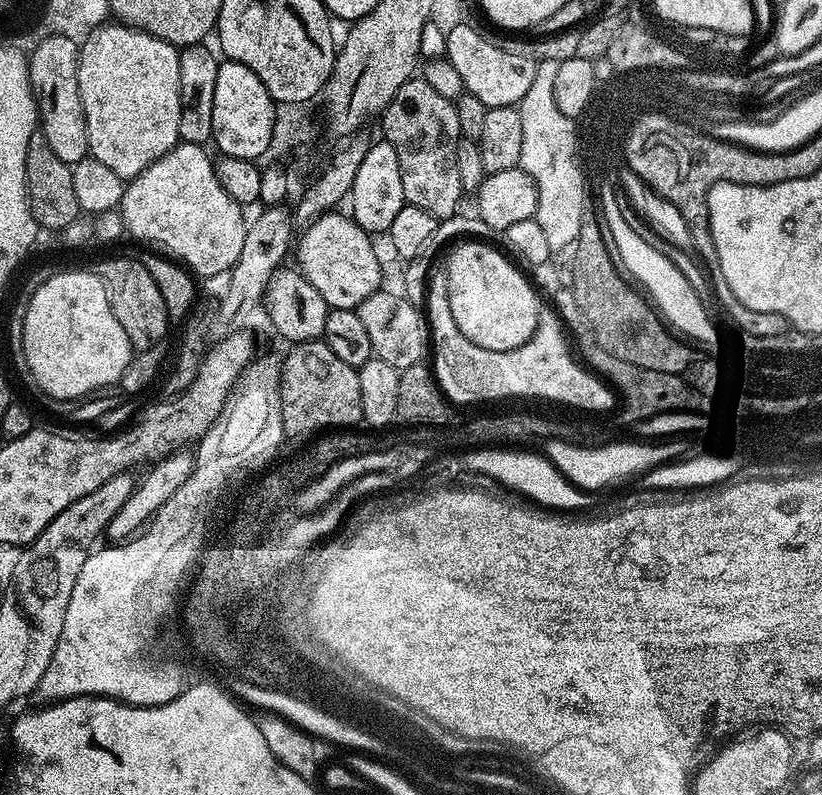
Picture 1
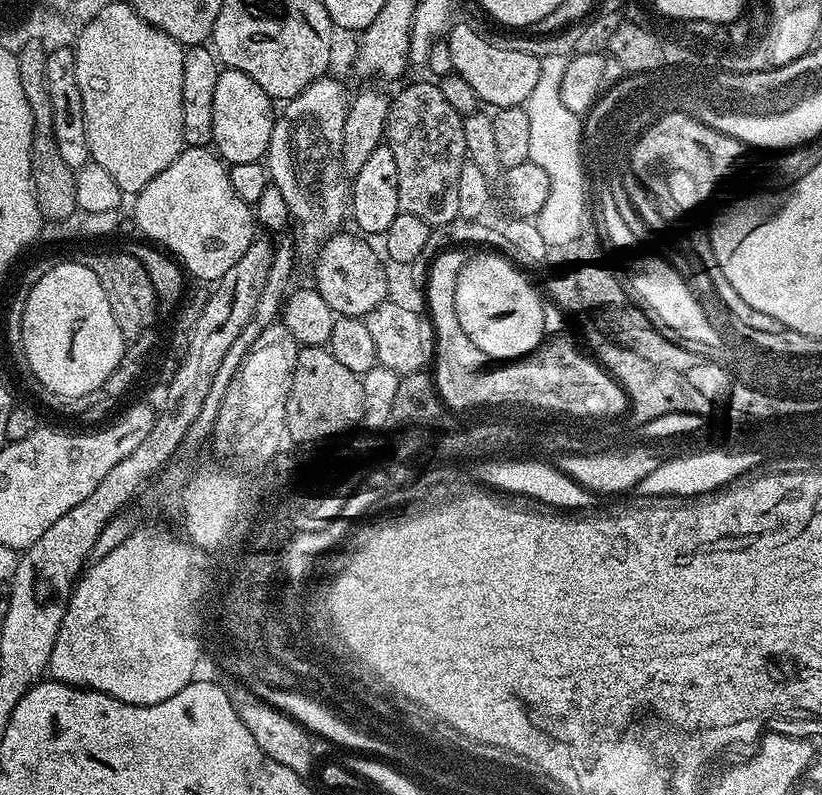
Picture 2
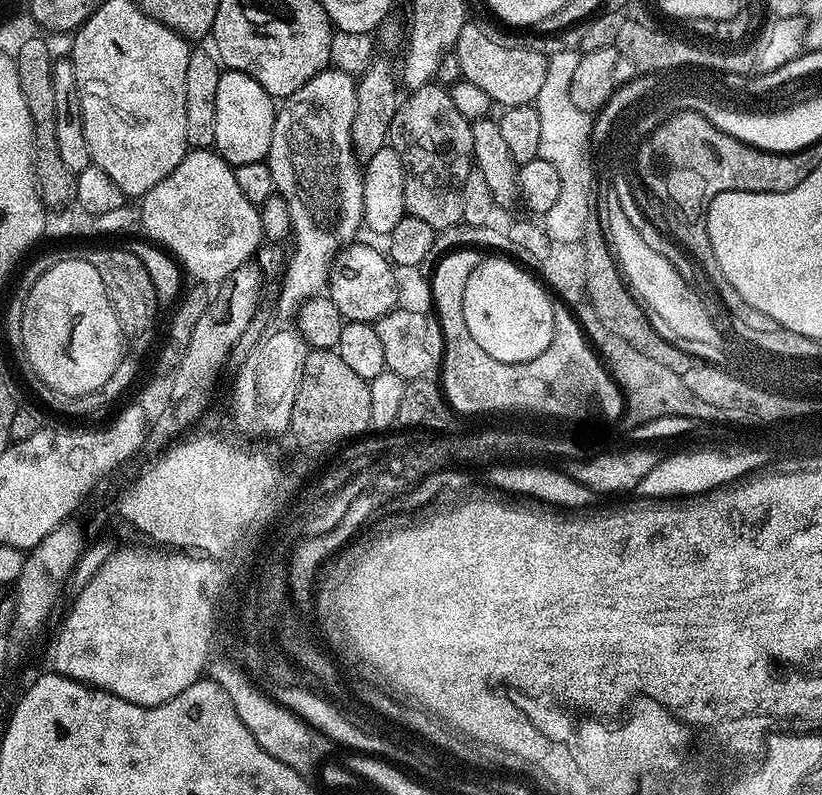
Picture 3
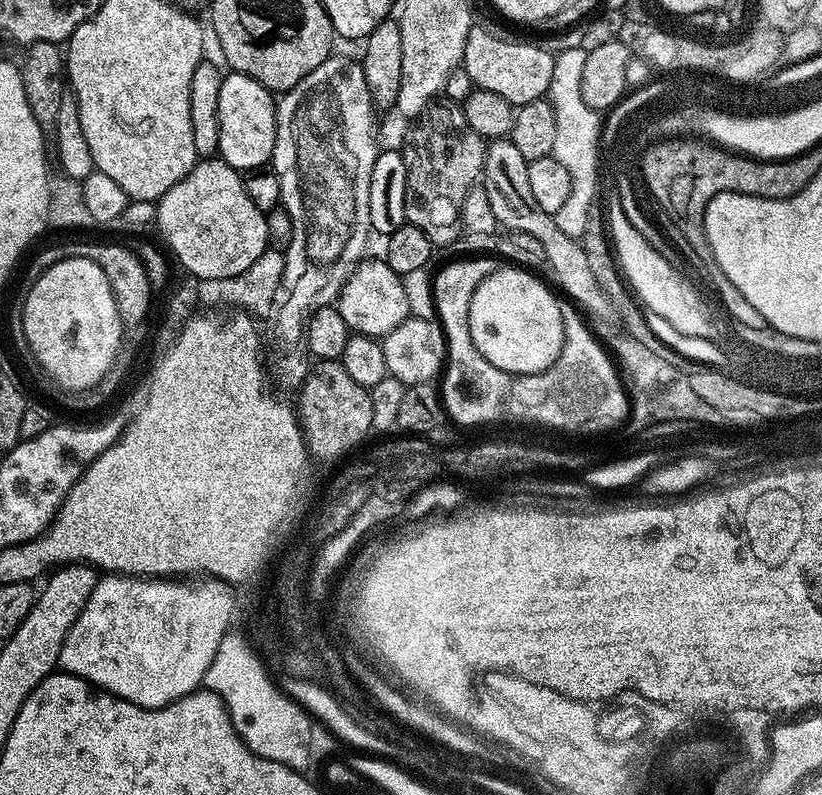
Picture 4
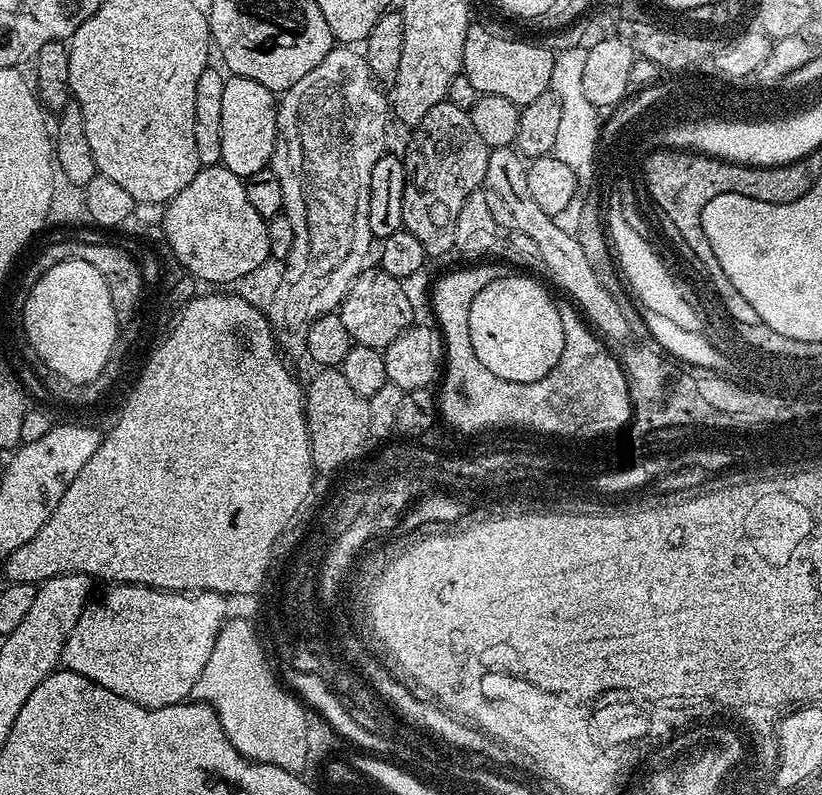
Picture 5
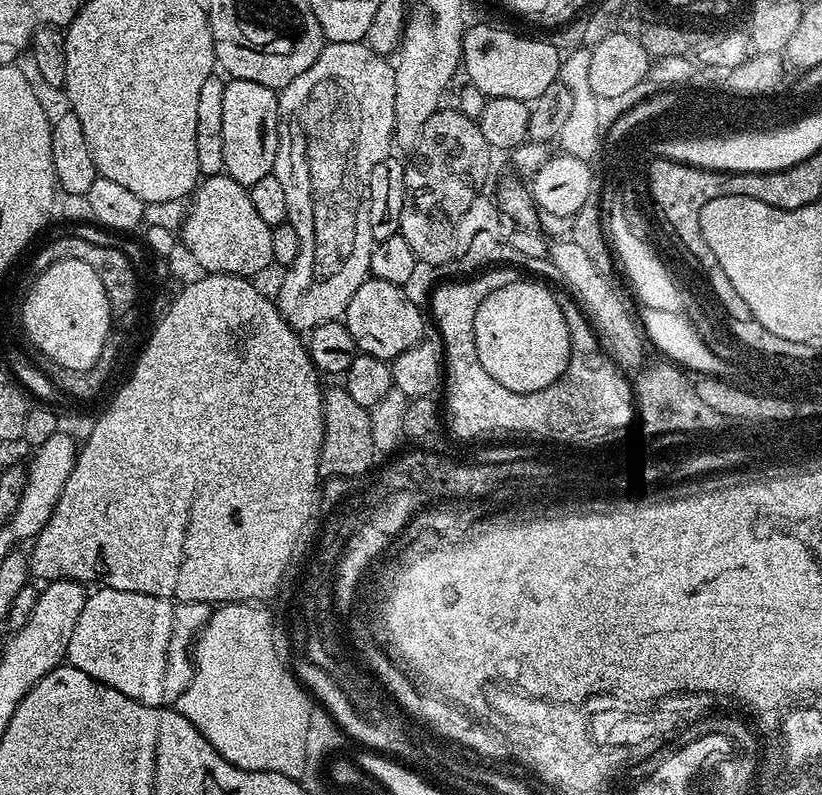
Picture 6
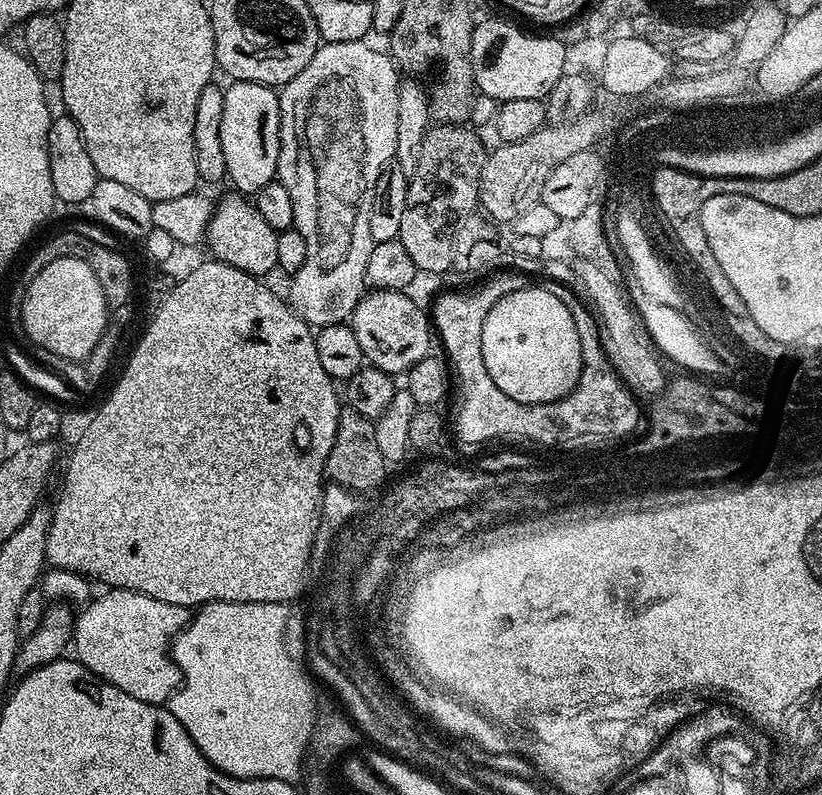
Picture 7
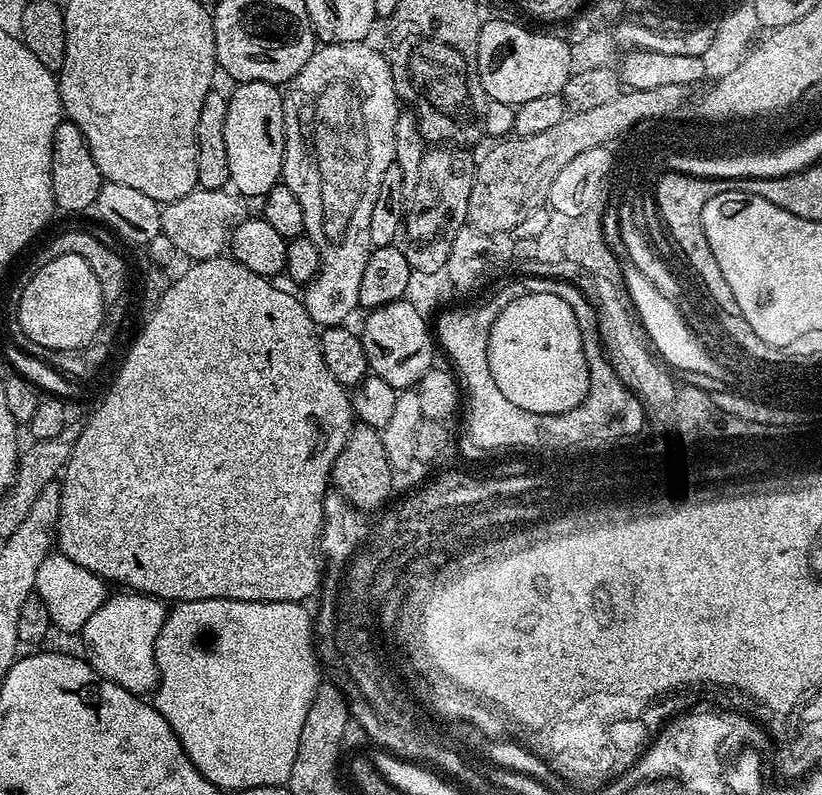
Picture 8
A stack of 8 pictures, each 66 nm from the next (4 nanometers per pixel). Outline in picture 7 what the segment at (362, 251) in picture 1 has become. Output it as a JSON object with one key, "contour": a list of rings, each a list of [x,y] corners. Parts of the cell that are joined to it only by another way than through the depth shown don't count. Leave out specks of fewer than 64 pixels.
{"contour":[[[365,291],[352,311],[350,323],[358,338],[358,346],[362,346],[365,361],[371,367],[389,374],[407,373],[408,369],[430,354],[431,348],[428,347],[432,342],[434,344],[429,313],[421,305],[415,304],[404,291]]]}

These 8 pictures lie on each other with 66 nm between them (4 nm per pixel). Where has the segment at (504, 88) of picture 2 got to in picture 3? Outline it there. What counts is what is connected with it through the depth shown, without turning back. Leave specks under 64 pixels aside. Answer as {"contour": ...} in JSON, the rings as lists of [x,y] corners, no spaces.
{"contour":[[[465,22],[456,39],[454,59],[461,66],[463,79],[474,82],[481,90],[490,94],[493,105],[513,108],[523,104],[532,104],[538,90],[542,90],[542,81],[546,78],[548,57],[534,54],[523,46],[506,46],[499,39],[491,40],[478,25]]]}

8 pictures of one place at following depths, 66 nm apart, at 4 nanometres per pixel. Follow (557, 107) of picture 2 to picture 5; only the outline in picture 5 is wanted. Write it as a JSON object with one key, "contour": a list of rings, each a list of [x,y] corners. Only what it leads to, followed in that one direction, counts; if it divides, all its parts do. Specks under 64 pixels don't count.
{"contour":[[[578,47],[574,50],[562,50],[554,55],[554,74],[550,91],[558,98],[562,106],[562,119],[558,126],[558,142],[554,154],[570,170],[574,170],[577,181],[584,182],[592,175],[596,176],[598,169],[595,164],[584,160],[582,146],[578,144],[594,144],[600,142],[602,117],[597,108],[586,98],[586,86],[582,86],[582,69],[586,67],[586,54],[588,50]]]}

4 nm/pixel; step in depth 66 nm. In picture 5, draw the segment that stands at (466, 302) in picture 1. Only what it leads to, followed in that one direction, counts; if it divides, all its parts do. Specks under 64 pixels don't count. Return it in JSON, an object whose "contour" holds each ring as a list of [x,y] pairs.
{"contour":[[[507,274],[482,290],[474,298],[469,314],[470,339],[477,350],[484,348],[528,348],[528,372],[523,372],[524,364],[520,360],[506,361],[501,371],[510,382],[530,383],[550,374],[555,364],[563,356],[564,352],[564,330],[562,318],[559,316],[557,301],[548,297],[548,292],[536,280],[528,276],[513,276]]]}

